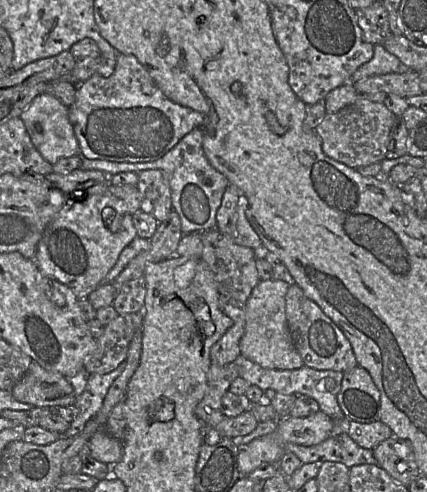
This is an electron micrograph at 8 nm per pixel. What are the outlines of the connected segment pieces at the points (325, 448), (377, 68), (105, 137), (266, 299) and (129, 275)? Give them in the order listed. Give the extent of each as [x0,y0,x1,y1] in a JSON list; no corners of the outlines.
[[285,432,377,468],[351,45,410,83],[68,54,205,163],[240,280,304,370],[113,209,182,293]]

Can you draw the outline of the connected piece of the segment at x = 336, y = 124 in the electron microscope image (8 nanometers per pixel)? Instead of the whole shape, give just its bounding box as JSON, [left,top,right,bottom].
[315,97,396,169]

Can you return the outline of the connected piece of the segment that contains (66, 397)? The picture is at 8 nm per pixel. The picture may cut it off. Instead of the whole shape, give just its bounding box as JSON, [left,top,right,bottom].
[11,361,77,407]

